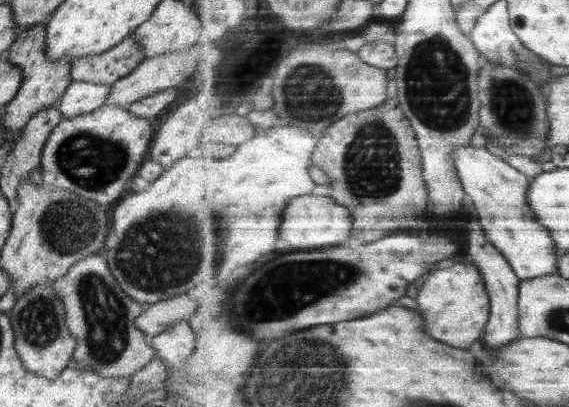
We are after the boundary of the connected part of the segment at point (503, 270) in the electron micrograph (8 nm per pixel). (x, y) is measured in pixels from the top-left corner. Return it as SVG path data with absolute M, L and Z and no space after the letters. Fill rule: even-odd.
M472 221L467 227L466 252L468 259L471 258L471 264L480 268L480 272L484 274L484 281L487 282L488 292L492 294L492 321L488 323L484 344L490 348L500 349L523 337L520 326L521 311L519 304L523 280L515 273L512 265L508 263L508 258L500 253L500 248L490 242L487 231L481 222Z

